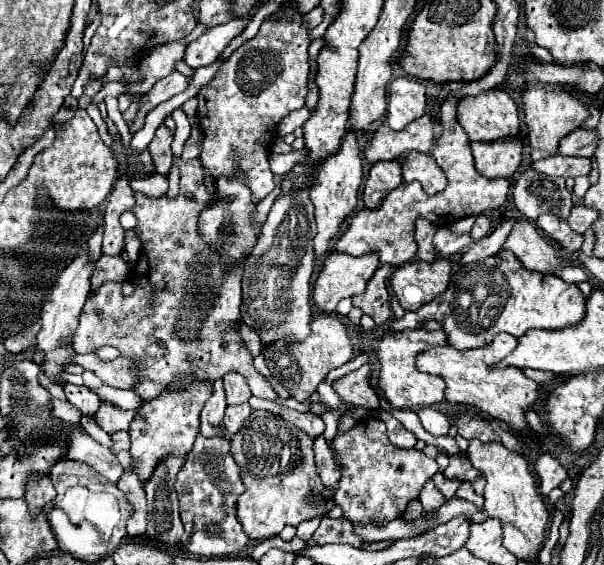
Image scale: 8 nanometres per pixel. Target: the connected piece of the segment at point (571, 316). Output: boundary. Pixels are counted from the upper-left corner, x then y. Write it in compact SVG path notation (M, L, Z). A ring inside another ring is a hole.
M502 249L500 253L496 253L484 261L470 263L470 265L462 267L460 271L456 271L452 275L448 289L440 297L436 297L428 305L422 305L414 313L406 311L404 317L394 319L388 325L388 331L396 333L396 331L406 331L406 329L416 329L422 319L436 319L444 325L444 331L448 333L452 347L458 351L468 351L468 349L478 349L478 347L490 345L498 333L510 333L514 337L522 337L530 329L556 331L556 329L572 327L572 325L576 325L576 321L580 321L580 317L584 317L584 305L586 305L586 299L584 299L582 291L578 289L578 285L564 283L562 279L558 279L554 275L528 271L520 265L520 261L510 251Z

